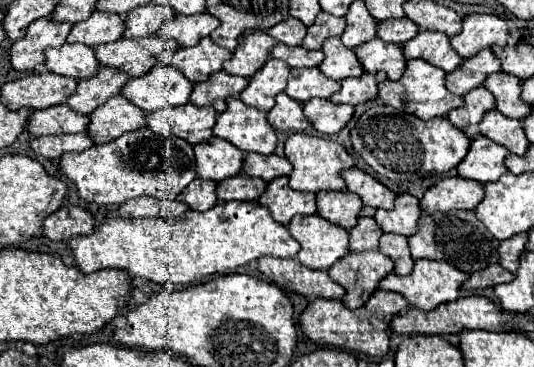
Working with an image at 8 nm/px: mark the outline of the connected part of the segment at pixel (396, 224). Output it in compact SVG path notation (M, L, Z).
M401 194L395 200L393 210L377 210L375 220L383 232L413 236L417 232L417 222L421 216L419 200L411 194Z

